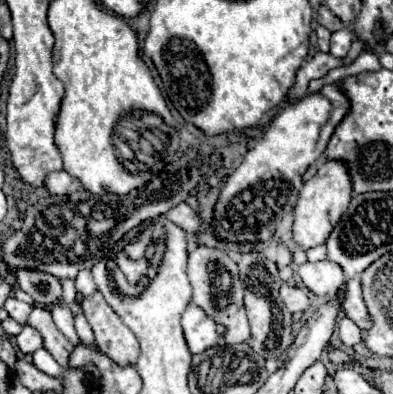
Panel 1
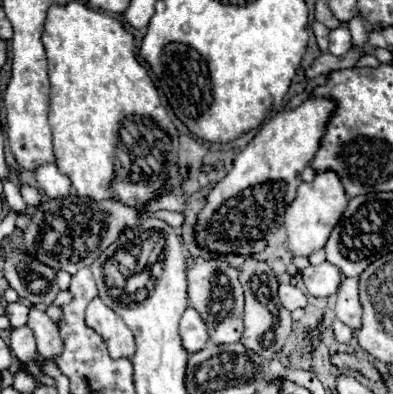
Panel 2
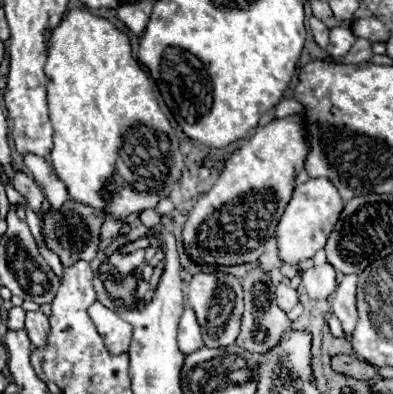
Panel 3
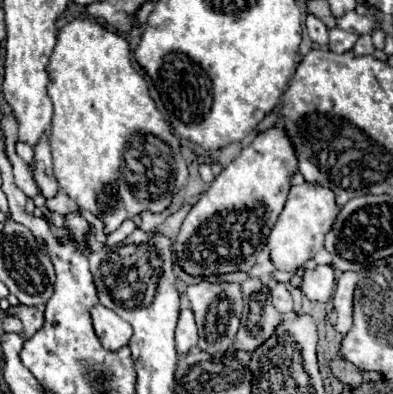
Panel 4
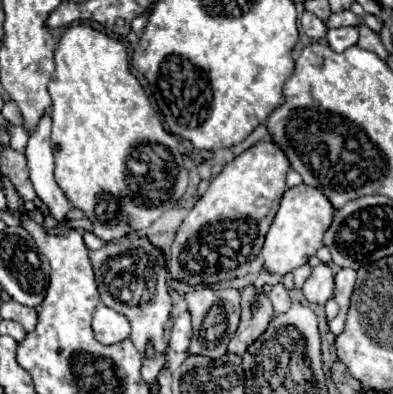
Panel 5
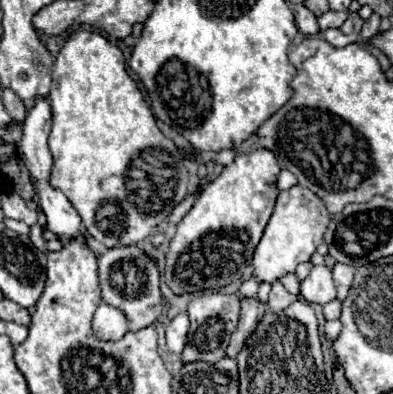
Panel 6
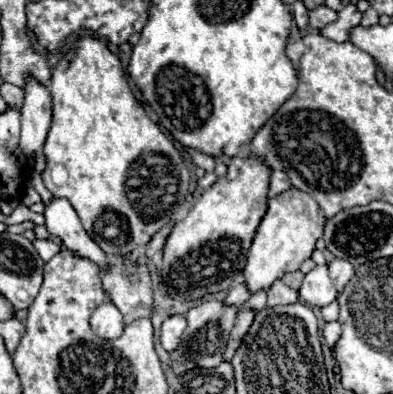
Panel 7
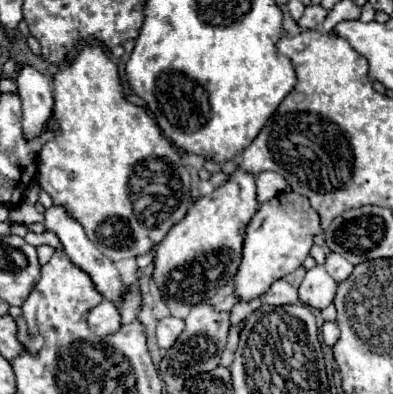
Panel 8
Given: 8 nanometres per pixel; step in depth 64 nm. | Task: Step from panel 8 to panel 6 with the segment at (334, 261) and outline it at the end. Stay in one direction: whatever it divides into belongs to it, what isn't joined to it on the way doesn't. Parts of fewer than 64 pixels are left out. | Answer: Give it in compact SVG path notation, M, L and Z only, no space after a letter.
M336 264L332 268L332 278L334 278L334 284L338 288L338 300L344 300L344 296L348 294L348 288L352 284L352 278L354 278L354 268L348 266L348 264Z

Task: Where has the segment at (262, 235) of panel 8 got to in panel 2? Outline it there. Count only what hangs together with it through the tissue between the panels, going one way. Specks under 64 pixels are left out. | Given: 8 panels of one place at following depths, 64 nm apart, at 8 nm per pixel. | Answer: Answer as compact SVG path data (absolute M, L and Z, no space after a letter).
M334 172L316 174L312 182L302 182L298 186L294 202L286 208L284 214L284 228L286 228L286 244L292 256L310 256L312 252L320 250L336 222L340 220L348 198L344 196L344 188L340 188L340 178Z

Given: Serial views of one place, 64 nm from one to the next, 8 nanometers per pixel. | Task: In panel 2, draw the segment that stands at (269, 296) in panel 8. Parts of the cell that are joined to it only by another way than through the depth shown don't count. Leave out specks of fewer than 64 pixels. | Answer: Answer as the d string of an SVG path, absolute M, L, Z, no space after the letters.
M282 284L280 286L280 302L284 304L286 310L296 310L296 308L304 308L306 306L306 294L302 290L298 290L296 286L290 284Z

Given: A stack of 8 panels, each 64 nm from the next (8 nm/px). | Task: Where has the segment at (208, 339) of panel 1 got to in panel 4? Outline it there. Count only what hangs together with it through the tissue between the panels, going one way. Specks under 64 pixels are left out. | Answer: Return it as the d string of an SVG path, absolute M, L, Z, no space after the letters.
M184 308L176 324L176 350L180 354L186 354L190 348L196 346L196 340L198 340L198 332L196 332L192 310Z

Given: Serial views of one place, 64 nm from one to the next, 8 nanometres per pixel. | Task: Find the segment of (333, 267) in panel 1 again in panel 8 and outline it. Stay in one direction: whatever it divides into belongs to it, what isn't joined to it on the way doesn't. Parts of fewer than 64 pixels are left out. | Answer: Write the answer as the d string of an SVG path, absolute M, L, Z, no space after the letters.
M316 266L306 272L306 278L302 280L300 288L300 302L322 310L332 304L334 294L336 294L336 280L326 272L324 266Z

